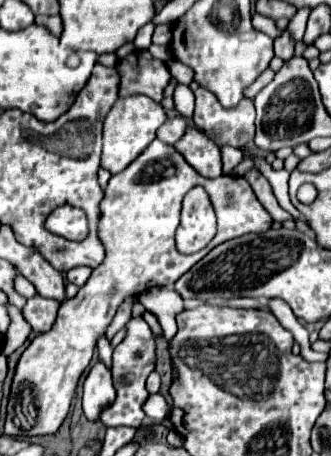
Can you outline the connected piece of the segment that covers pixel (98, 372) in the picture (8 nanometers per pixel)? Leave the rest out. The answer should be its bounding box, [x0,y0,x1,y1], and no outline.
[82,361,114,421]

